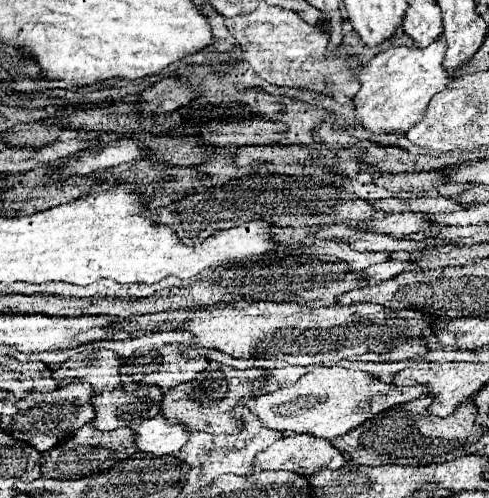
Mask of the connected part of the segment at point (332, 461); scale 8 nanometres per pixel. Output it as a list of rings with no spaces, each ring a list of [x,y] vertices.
[[[289,435],[277,439],[255,457],[255,467],[261,471],[293,471],[311,475],[321,469],[339,469],[347,465],[341,453],[327,441],[311,435]]]

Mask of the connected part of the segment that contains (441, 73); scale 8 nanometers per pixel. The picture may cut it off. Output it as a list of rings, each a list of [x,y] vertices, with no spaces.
[[[439,37],[425,49],[417,47],[389,47],[387,51],[375,55],[359,75],[359,93],[355,95],[353,109],[355,119],[367,131],[379,133],[395,133],[409,131],[427,111],[431,97],[443,91],[453,77],[441,65],[445,55],[445,41]]]

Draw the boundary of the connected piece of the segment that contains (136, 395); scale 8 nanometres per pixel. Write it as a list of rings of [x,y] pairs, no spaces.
[[[151,385],[139,387],[131,393],[117,387],[113,391],[93,395],[91,405],[95,409],[95,419],[91,425],[99,431],[111,431],[117,427],[135,429],[135,425],[159,413],[161,397],[161,389]]]

